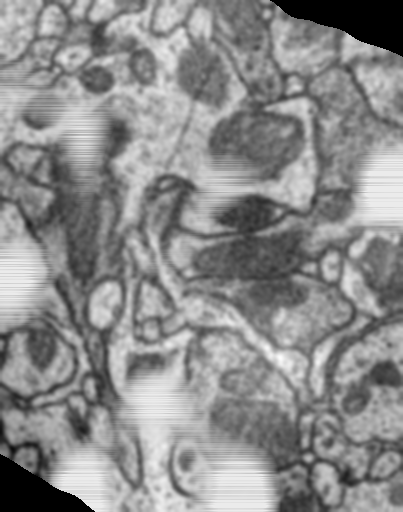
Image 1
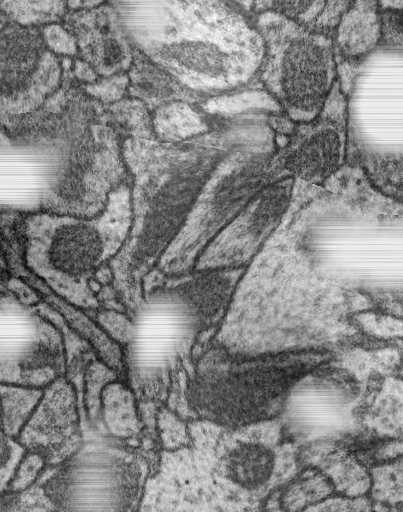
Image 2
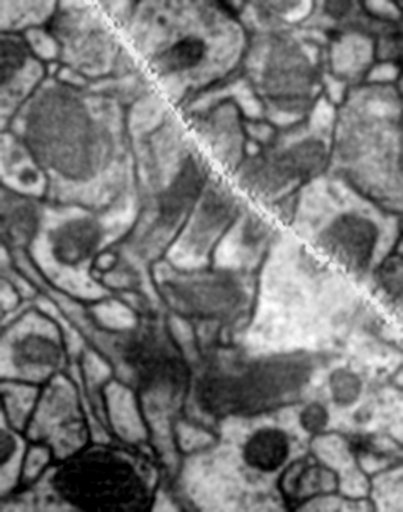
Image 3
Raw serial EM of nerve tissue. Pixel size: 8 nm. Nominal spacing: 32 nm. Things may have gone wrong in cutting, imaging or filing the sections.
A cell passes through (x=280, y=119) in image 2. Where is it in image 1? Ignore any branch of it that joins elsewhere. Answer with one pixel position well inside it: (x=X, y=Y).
(x=328, y=267)

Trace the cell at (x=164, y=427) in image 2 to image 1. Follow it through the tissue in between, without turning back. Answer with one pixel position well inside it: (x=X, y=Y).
(x=22, y=157)

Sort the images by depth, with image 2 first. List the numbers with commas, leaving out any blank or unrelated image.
2, 3, 1

